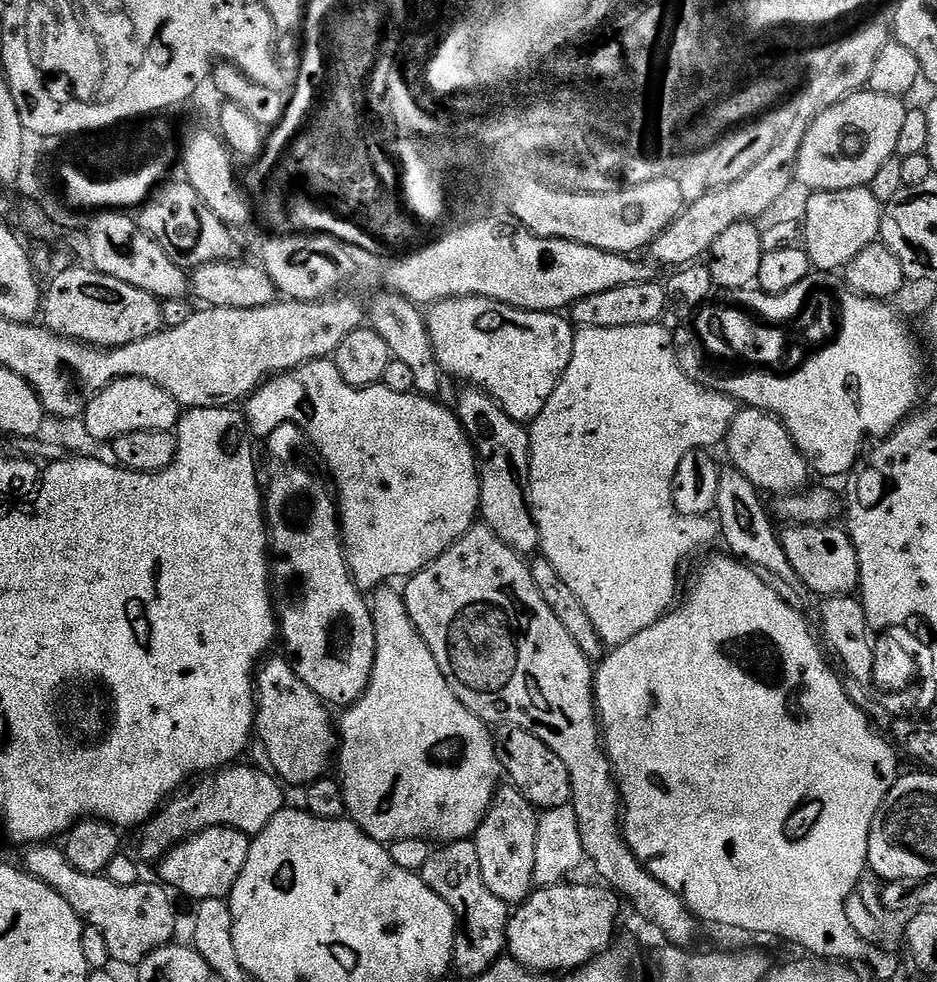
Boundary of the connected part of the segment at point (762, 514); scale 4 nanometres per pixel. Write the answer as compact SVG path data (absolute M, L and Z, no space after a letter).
M725 467L718 478L718 498L715 511L718 515L718 532L728 543L728 548L735 559L751 566L757 573L763 574L778 589L789 607L799 613L807 613L810 593L808 588L794 574L794 566L790 566L790 558L786 558L786 550L780 544L778 528L772 525L768 512L764 509L765 497L760 489L736 468Z

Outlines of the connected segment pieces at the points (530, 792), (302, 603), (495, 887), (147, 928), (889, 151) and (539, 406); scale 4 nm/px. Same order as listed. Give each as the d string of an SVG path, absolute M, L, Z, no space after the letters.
M504 726L497 732L494 736L496 763L499 771L505 772L509 782L520 791L519 799L536 810L565 807L570 800L570 777L568 768L560 763L558 756L534 738L534 734L521 728Z
M283 424L282 426L278 426L272 431L270 437L270 443L272 443L272 452L274 455L277 456L278 459L284 463L284 469L281 470L280 473L277 474L276 477L272 480L272 493L267 493L266 496L266 523L268 526L268 539L270 541L270 552L273 557L275 557L274 563L271 565L270 568L270 576L271 579L274 581L274 592L278 600L278 628L279 631L282 633L282 640L284 636L284 648L288 653L286 653L287 659L290 661L292 665L292 669L298 674L298 678L302 678L302 682L306 682L306 686L310 686L310 690L314 690L314 694L318 694L318 698L323 700L325 704L329 706L335 706L335 704L344 704L343 706L351 706L356 703L357 700L363 696L364 692L368 689L368 683L370 682L370 678L372 677L372 671L374 670L374 658L376 657L376 627L374 626L374 622L372 621L372 609L370 607L369 601L366 599L365 593L360 591L360 587L355 584L352 580L352 575L350 574L350 570L348 569L348 563L346 562L346 558L344 557L344 542L342 539L342 533L340 531L340 513L338 511L338 504L337 501L334 499L333 493L330 491L328 493L328 488L326 485L323 484L322 481L319 480L318 477L315 476L312 472L307 472L304 468L296 468L295 460L296 460L296 451L299 450L303 444L306 444L306 437L303 432L300 431L299 428L296 427L295 424Z
M500 804L492 809L489 807L486 815L477 824L474 837L478 862L482 866L482 878L490 894L509 906L523 904L534 891L532 878L538 816L531 807L516 804Z
M40 842L27 849L29 852L26 870L34 878L46 882L58 894L62 894L62 898L66 898L66 902L80 915L80 919L84 921L85 925L98 930L98 934L102 934L102 938L106 938L106 950L115 963L117 960L120 964L138 966L155 948L162 948L166 944L173 943L175 936L172 935L176 932L176 912L172 909L171 898L173 899L173 897L163 883L147 884L147 882L141 882L134 886L118 886L114 882L110 882L107 875L91 876L85 872L80 872L74 866L70 866L70 862L59 847L48 847L52 846Z
M871 90L852 92L830 106L826 111L814 117L806 130L806 138L800 147L796 159L795 179L800 180L812 192L837 192L871 185L874 174L882 170L882 166L891 156L896 155L898 137L902 131L902 122L906 119L906 104L899 96L887 96Z
M453 296L427 309L428 333L434 346L437 365L445 373L482 386L498 401L502 410L519 424L538 418L550 402L562 374L570 366L577 333L563 315L555 312L529 312L511 308L481 296Z

